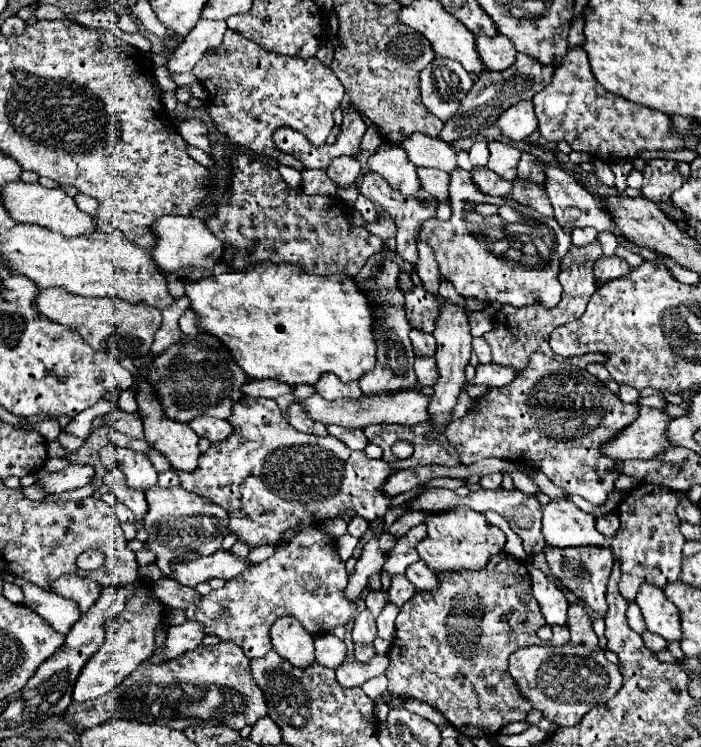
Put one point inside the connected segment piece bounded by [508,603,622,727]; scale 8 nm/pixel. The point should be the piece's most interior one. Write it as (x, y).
(564, 683)

